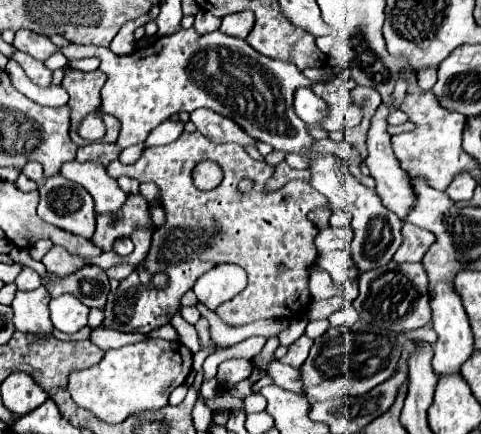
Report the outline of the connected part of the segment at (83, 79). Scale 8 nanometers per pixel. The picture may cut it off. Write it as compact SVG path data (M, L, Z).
M66 69L66 73L64 73L62 87L70 95L70 101L68 101L68 107L70 107L70 139L76 145L86 143L82 137L78 137L76 129L88 113L92 113L94 109L100 107L100 89L104 83L106 83L106 75L100 69L92 71L92 73Z

